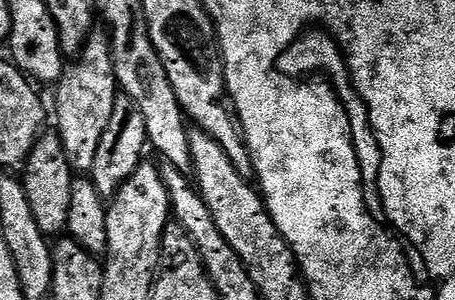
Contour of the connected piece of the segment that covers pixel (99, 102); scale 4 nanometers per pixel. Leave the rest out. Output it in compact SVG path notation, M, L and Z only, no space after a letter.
M93 29L79 57L64 65L54 90L53 126L55 122L54 129L65 148L65 160L76 175L90 175L97 148L101 145L101 136L105 136L105 127L113 117L113 104L120 93L113 72L111 39L102 29Z

